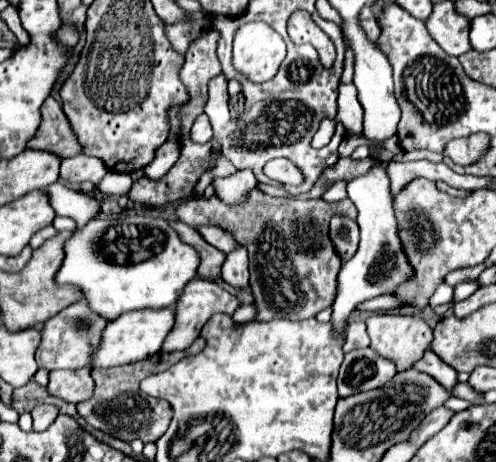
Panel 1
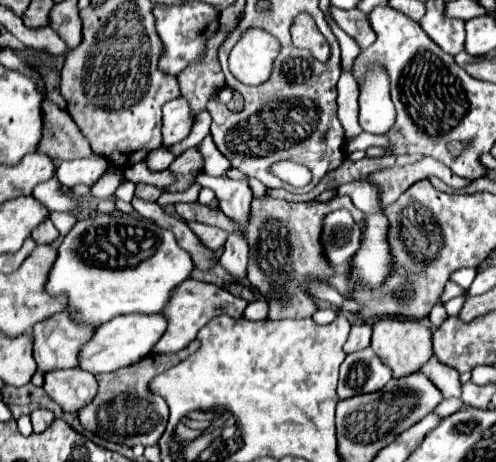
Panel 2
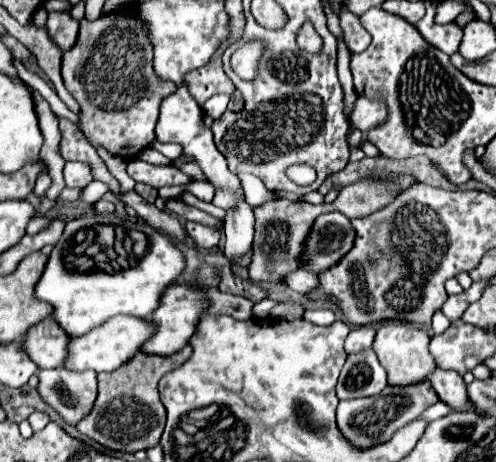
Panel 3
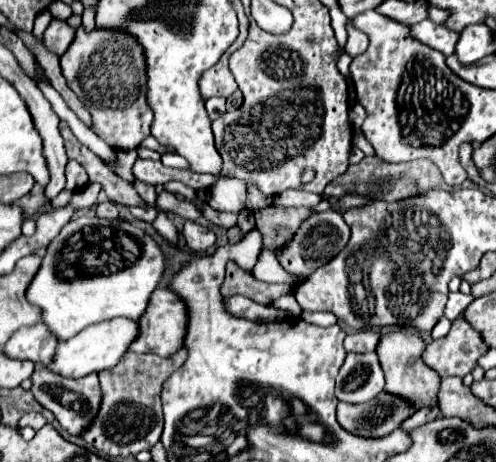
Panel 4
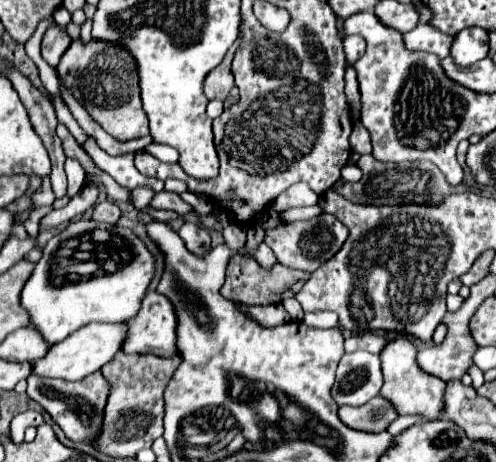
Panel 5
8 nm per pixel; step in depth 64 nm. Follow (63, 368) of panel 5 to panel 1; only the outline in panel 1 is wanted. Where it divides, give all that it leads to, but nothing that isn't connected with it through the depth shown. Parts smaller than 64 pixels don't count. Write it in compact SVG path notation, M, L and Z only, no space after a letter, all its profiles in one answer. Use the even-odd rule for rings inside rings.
M160 308L160 310L134 310L118 316L112 320L100 338L100 344L92 352L90 368L112 368L112 366L124 366L138 360L144 360L146 356L152 356L160 350L166 334L174 326L174 310L172 308Z

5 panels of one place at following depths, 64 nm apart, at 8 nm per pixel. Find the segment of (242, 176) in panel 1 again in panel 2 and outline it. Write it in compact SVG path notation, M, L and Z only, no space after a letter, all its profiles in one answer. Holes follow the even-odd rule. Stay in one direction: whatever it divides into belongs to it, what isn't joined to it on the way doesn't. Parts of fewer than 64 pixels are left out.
M204 172L196 174L196 184L208 186L216 192L216 198L220 202L222 212L238 226L248 226L250 216L250 202L252 192L246 182L232 180L232 178L212 178Z

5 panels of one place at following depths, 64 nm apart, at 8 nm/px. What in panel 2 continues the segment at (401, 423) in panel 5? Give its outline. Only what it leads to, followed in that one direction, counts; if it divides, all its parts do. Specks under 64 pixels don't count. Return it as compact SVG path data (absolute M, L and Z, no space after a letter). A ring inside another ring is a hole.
M450 398L450 400L442 400L436 408L434 408L434 414L438 414L440 418L446 418L450 414L454 414L456 410L462 408L462 400L456 400L456 398Z

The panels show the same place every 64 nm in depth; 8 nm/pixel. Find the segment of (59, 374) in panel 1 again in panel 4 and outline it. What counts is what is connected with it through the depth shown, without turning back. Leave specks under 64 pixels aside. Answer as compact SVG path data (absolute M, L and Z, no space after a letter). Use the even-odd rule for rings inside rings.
M36 366L32 374L30 392L44 408L48 408L56 416L60 426L72 436L80 436L88 428L88 424L92 424L92 420L96 418L96 412L100 410L100 400L102 400L102 388L100 388L98 374L88 374L78 380L68 380L68 378L62 378L62 376L56 376L44 370L42 366Z

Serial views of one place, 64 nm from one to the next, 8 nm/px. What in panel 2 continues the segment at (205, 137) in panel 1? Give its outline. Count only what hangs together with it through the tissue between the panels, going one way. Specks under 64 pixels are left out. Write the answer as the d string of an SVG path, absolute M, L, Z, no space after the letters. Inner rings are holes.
M207 110L202 111L194 118L192 132L182 142L172 145L169 150L175 157L178 157L186 149L196 147L206 136L210 135L212 118Z

